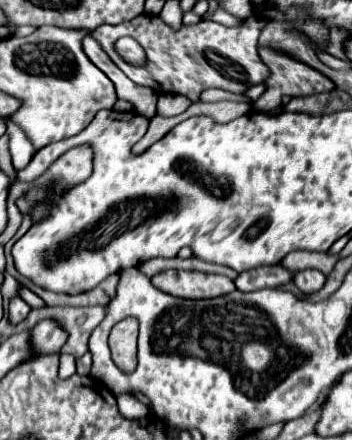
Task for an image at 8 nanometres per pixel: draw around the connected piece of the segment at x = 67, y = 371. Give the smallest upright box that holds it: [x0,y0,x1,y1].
[60,354,76,378]

